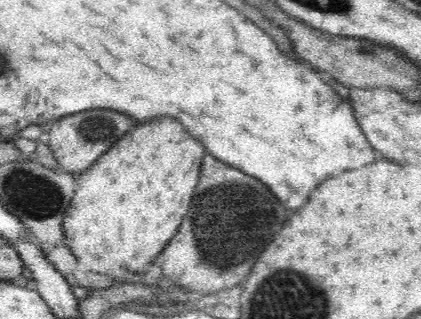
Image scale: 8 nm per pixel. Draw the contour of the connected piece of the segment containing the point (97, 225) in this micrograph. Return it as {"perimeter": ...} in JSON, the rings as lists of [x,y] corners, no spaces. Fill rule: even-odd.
{"perimeter":[[[156,119],[152,123],[137,123],[135,127],[132,127],[132,131],[128,131],[126,135],[120,139],[118,143],[115,143],[104,152],[96,161],[83,172],[76,176],[77,185],[74,193],[73,200],[71,201],[68,211],[66,211],[63,219],[64,239],[63,243],[66,244],[72,253],[77,257],[78,265],[86,272],[99,273],[100,275],[107,275],[113,277],[113,279],[125,280],[128,279],[127,273],[132,275],[142,275],[146,271],[152,270],[152,263],[156,261],[156,257],[164,251],[164,247],[170,243],[172,235],[176,235],[176,231],[180,229],[182,225],[182,219],[190,210],[190,205],[194,199],[194,192],[199,182],[199,175],[202,165],[202,158],[208,153],[207,149],[203,146],[203,143],[190,135],[184,126],[176,119]]]}

